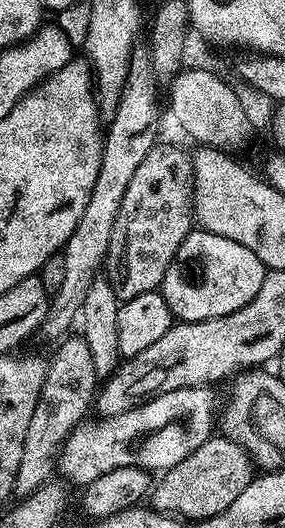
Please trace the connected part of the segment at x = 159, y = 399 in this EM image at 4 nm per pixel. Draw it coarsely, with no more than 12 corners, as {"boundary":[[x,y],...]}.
{"boundary":[[212,387],[180,388],[83,422],[59,472],[179,466],[219,424]]}

